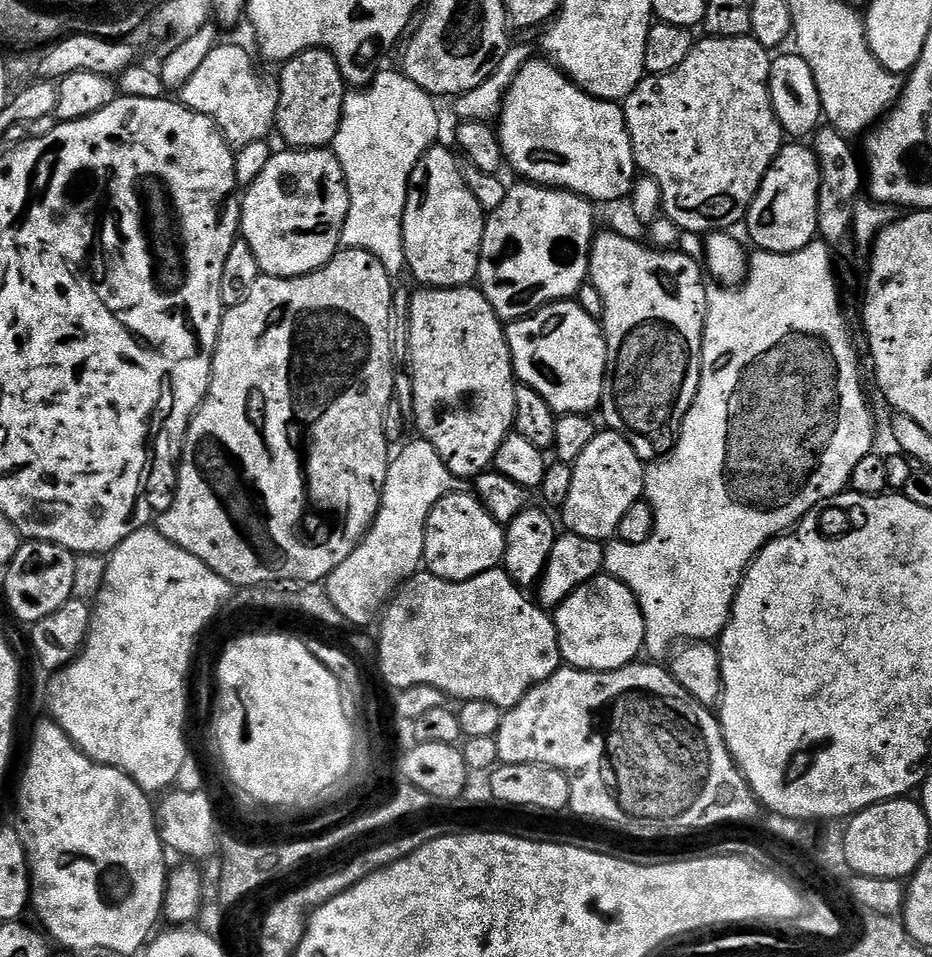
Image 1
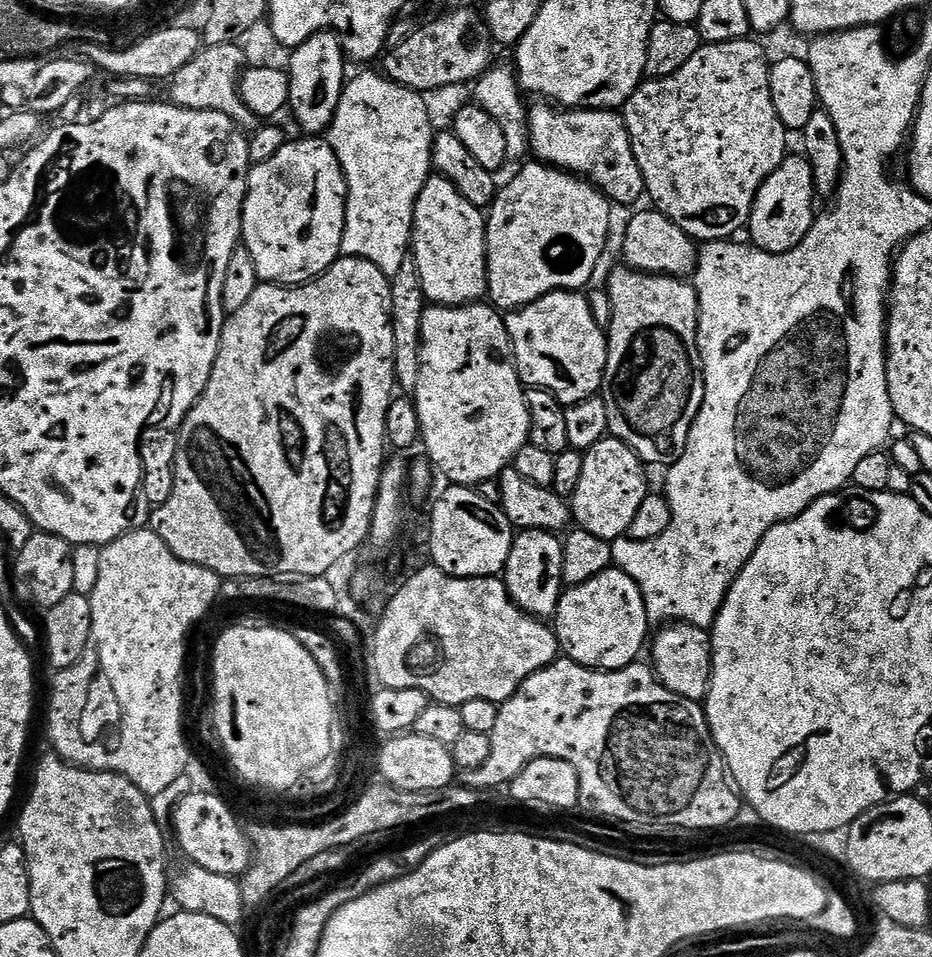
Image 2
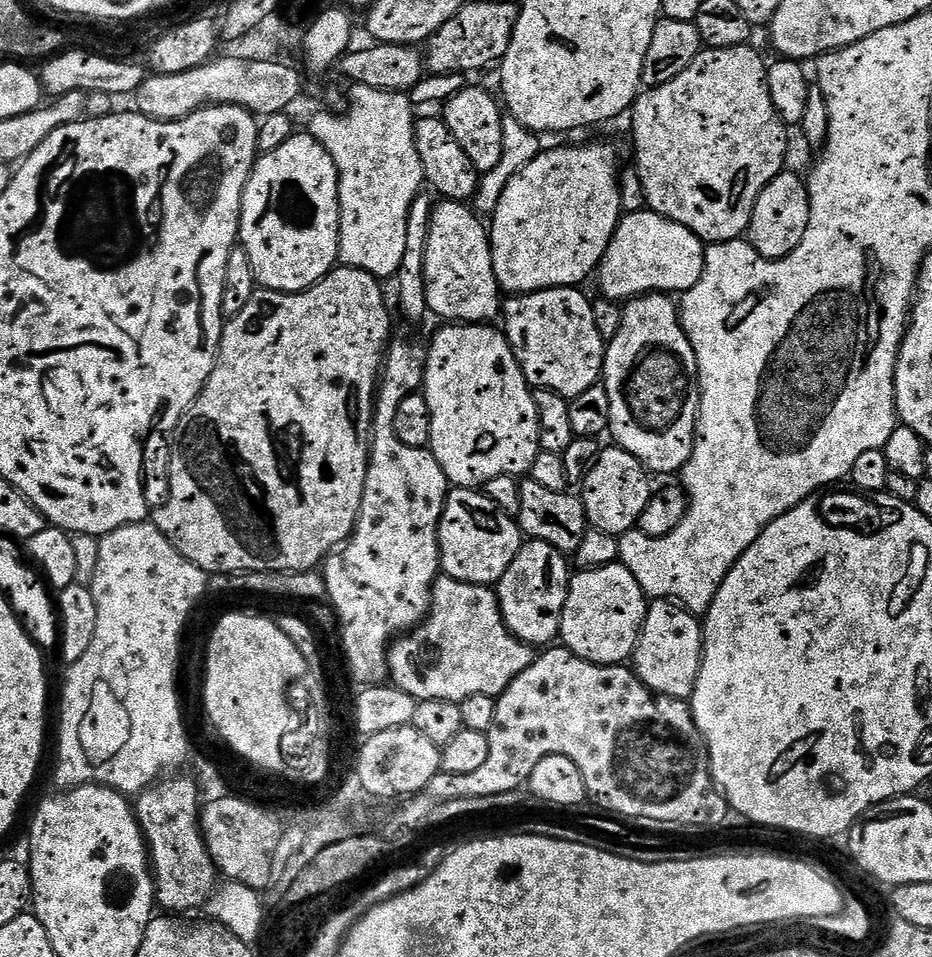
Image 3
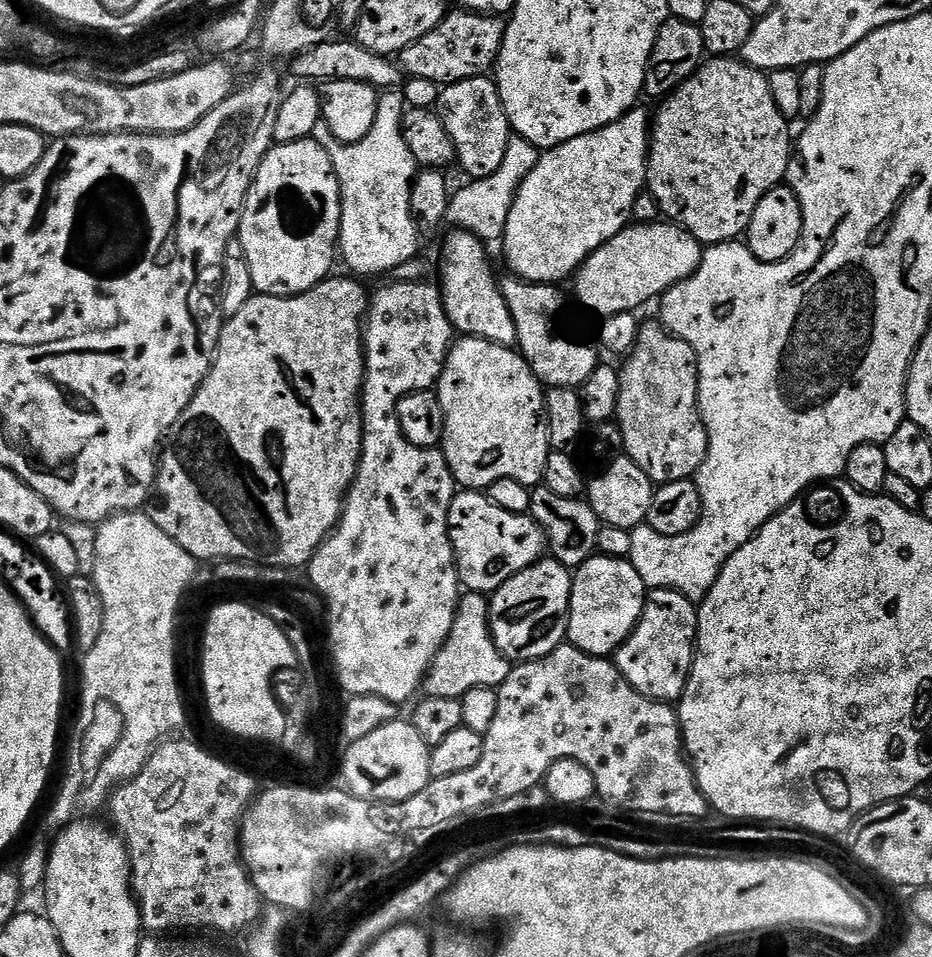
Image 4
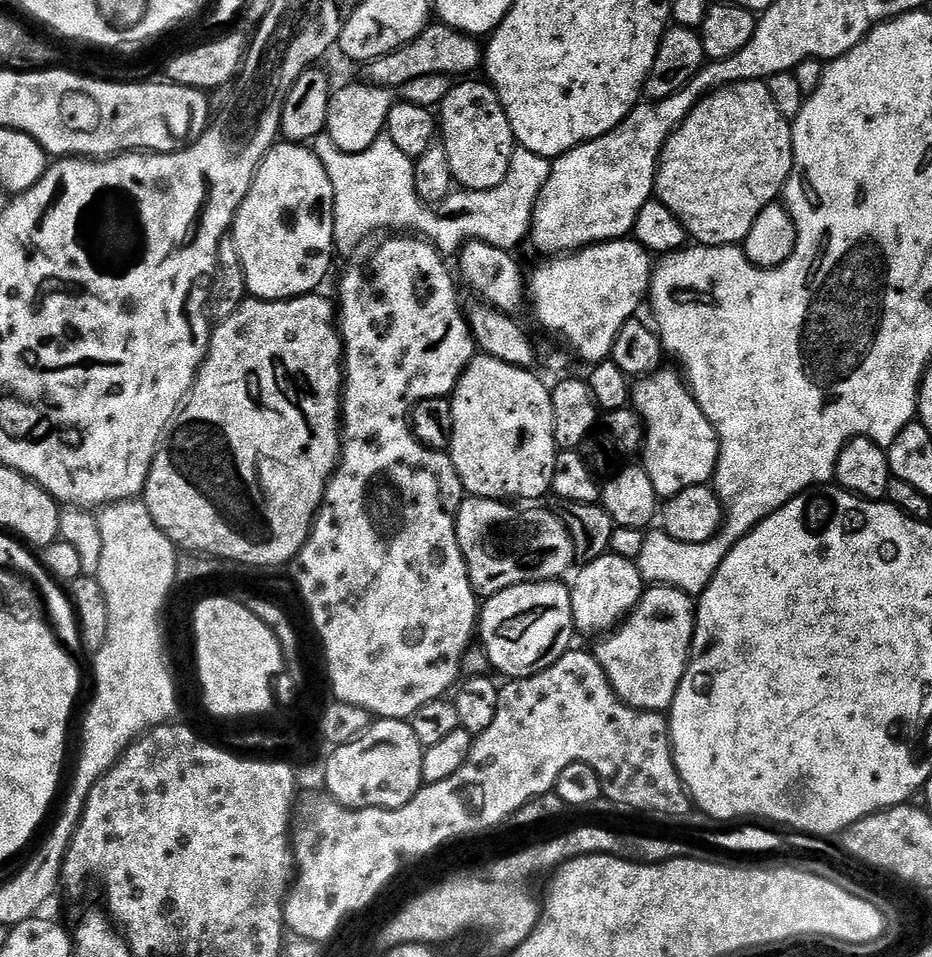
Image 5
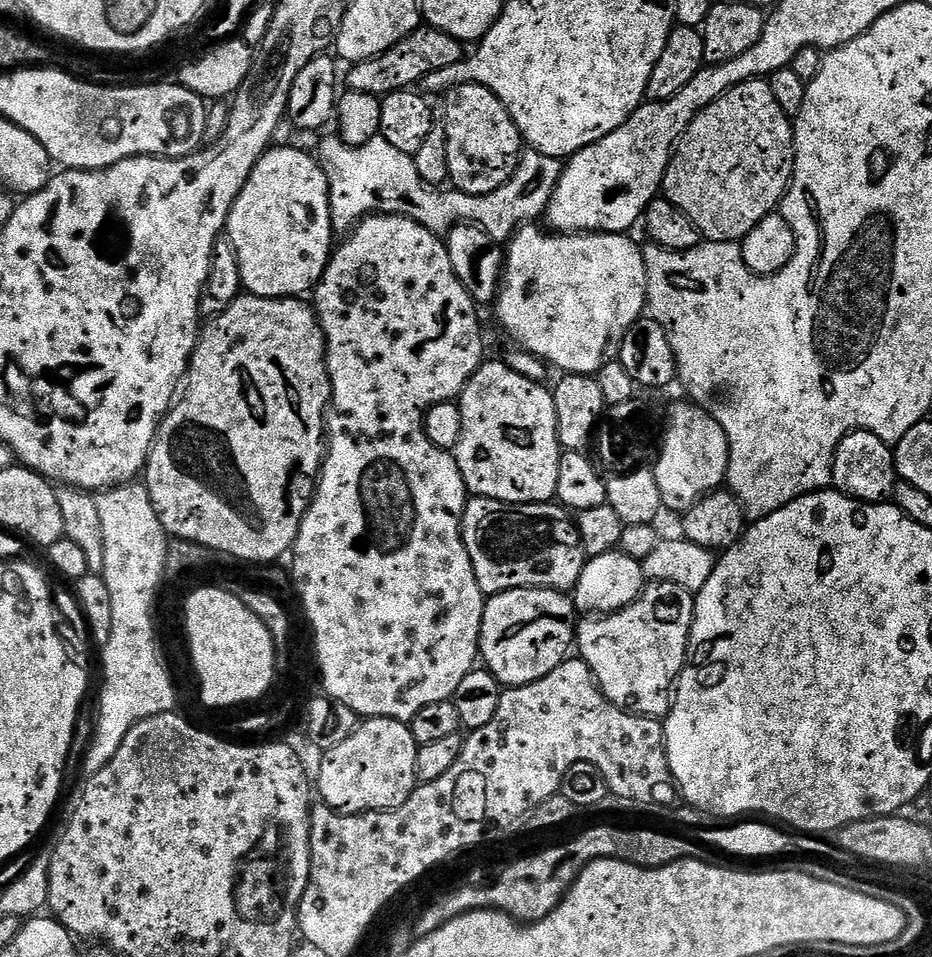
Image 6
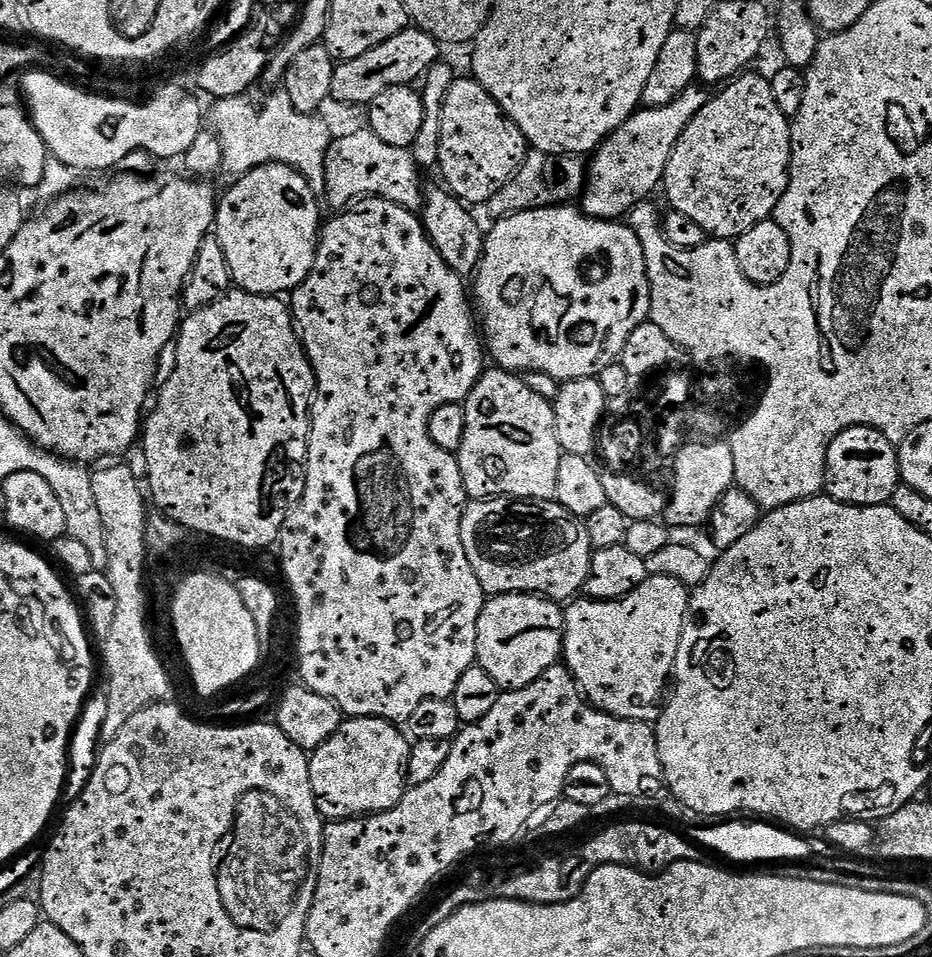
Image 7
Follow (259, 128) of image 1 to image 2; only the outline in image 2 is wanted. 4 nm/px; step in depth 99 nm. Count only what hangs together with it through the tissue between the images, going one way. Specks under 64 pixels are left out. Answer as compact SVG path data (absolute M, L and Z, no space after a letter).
M237 43L203 47L193 60L171 77L169 101L182 108L222 112L241 129L253 129L257 125L258 117L247 108L239 90L239 79L246 65L244 52Z

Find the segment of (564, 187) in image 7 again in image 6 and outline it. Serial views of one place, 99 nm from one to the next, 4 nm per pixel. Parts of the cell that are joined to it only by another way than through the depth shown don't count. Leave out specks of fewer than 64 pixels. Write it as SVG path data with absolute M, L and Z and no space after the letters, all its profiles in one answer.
M531 150L521 151L514 174L498 190L481 196L471 196L468 200L442 200L448 208L448 216L456 216L465 224L476 224L490 238L497 242L507 242L521 226L545 215L554 190L560 184L562 164L557 157L547 156Z

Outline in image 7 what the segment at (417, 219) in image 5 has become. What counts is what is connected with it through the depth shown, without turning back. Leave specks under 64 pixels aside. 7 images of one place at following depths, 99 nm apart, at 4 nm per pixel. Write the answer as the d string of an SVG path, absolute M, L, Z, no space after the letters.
M352 130L341 140L340 137L333 139L328 147L323 195L328 196L336 210L347 209L357 198L389 200L403 208L416 210L422 204L422 187L416 175L418 169L409 149L386 146L386 142L382 142L382 138L375 136L371 130Z

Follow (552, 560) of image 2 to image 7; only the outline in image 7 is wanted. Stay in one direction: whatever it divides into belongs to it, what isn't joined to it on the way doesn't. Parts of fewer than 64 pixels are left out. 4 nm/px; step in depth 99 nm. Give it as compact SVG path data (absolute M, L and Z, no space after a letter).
M535 594L491 597L478 618L476 658L479 667L486 669L501 689L530 686L530 682L537 680L561 659L564 614L565 609L557 601Z

